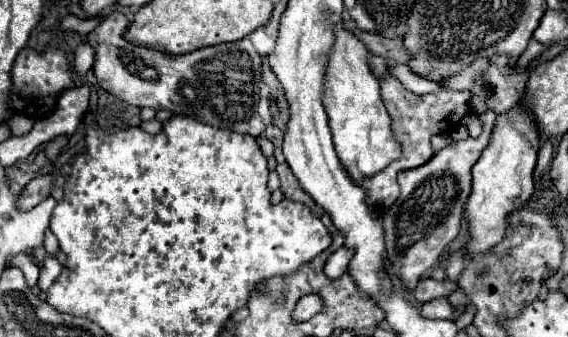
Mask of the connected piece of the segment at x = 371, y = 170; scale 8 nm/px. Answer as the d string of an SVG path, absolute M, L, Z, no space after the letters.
M344 22L334 26L334 36L336 40L328 54L324 76L324 108L342 166L354 180L362 180L374 176L396 160L396 156L400 156L400 144L392 134L392 120L382 104L378 80L370 72L366 46L344 28Z

